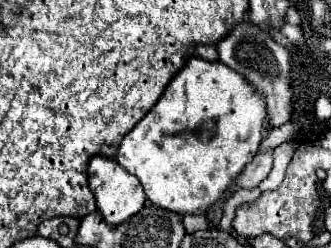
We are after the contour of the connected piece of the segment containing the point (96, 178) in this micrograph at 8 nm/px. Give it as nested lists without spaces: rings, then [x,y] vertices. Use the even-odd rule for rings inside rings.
[[[94,155],[88,163],[88,185],[96,197],[98,211],[102,213],[102,217],[106,219],[108,225],[120,225],[122,221],[130,219],[144,207],[146,195],[144,195],[142,183],[134,175],[130,175],[126,169],[122,169],[118,165],[118,161],[114,161],[114,159]]]

